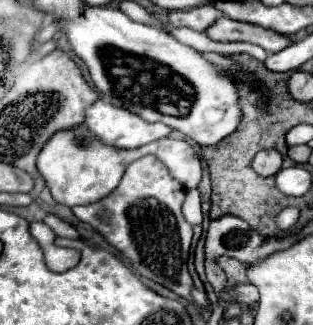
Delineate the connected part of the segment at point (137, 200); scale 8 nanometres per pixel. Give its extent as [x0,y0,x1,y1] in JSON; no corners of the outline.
[73,156,193,302]

